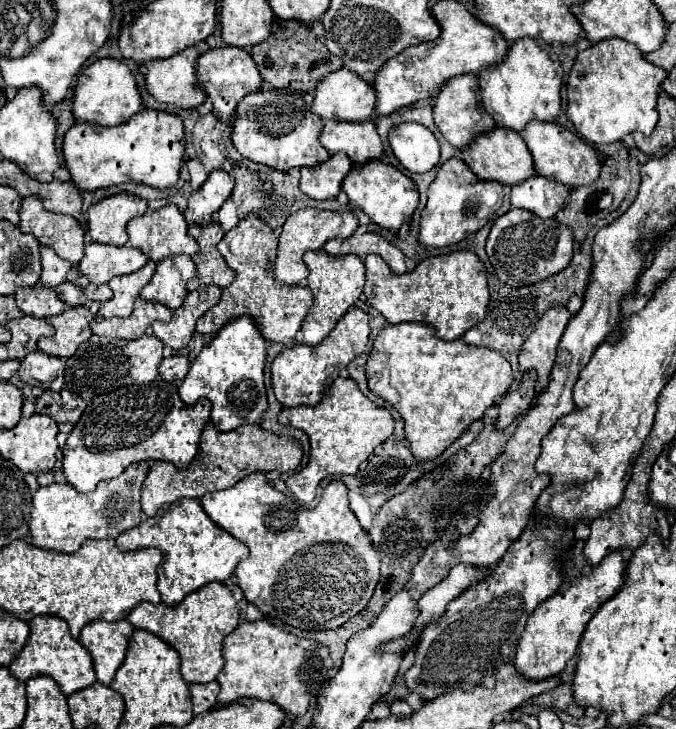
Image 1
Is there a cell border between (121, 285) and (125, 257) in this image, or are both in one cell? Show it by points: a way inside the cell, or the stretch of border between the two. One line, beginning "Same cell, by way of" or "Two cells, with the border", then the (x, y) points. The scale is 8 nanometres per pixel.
Two cells, with the border (108, 284), (109, 280), (115, 276), (124, 276), (125, 274), (132, 274), (140, 270), (149, 260)

